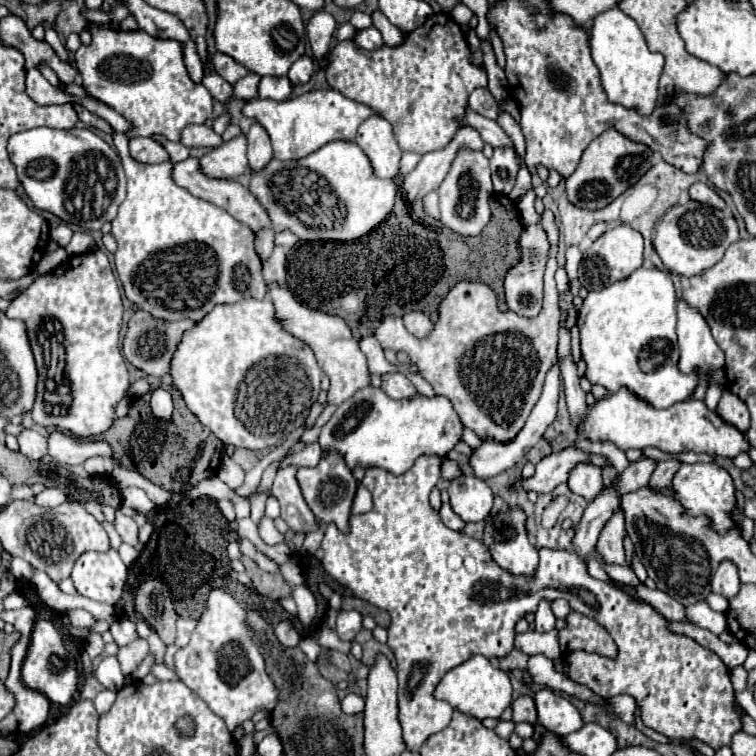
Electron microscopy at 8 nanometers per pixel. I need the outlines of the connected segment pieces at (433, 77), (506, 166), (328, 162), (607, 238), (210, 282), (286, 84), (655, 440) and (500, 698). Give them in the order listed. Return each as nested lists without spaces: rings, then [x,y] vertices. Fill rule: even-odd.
[[[434,14],[412,34],[406,34],[404,44],[398,48],[382,46],[374,52],[366,52],[354,40],[338,42],[328,56],[330,64],[326,68],[326,80],[334,90],[342,92],[344,96],[358,100],[380,112],[392,124],[394,138],[402,150],[428,154],[434,150],[442,150],[454,138],[458,130],[454,118],[464,116],[470,92],[478,86],[488,86],[486,70],[474,66],[470,54],[472,52],[468,48],[468,42],[460,26],[454,20],[450,20],[446,14]]]
[[[494,148],[494,154],[490,158],[490,168],[492,168],[494,190],[498,194],[508,194],[514,186],[516,172],[518,172],[518,162],[516,162],[514,150],[512,148]]]
[[[330,142],[330,144],[322,146],[318,152],[312,152],[310,156],[300,158],[300,160],[286,160],[286,162],[282,162],[282,160],[272,158],[262,170],[258,170],[258,172],[252,174],[252,178],[250,178],[250,192],[254,194],[254,198],[256,198],[256,200],[264,206],[264,210],[268,212],[268,218],[270,218],[270,222],[272,222],[274,232],[290,230],[290,232],[294,232],[294,234],[296,234],[300,240],[304,240],[304,242],[316,242],[316,240],[322,240],[322,242],[328,242],[328,240],[352,242],[352,240],[358,240],[358,238],[362,238],[364,234],[368,234],[374,226],[378,226],[378,224],[380,224],[380,222],[392,212],[394,200],[396,200],[396,194],[398,194],[398,184],[396,184],[394,180],[378,180],[378,178],[374,176],[372,168],[370,168],[370,160],[368,160],[368,156],[358,148],[356,142]],[[320,178],[322,178],[322,180],[326,182],[326,186],[334,192],[334,196],[336,196],[336,200],[338,200],[338,206],[336,206],[336,200],[320,200]]]
[[[614,226],[608,228],[588,250],[584,250],[584,258],[580,262],[580,282],[588,290],[598,290],[610,286],[612,282],[624,280],[636,268],[642,266],[642,236],[634,232],[630,226]]]
[[[120,132],[112,134],[114,146],[122,158],[126,178],[128,178],[128,196],[122,202],[118,216],[112,220],[112,236],[118,242],[116,250],[116,270],[124,286],[124,294],[138,308],[150,312],[160,320],[202,320],[218,304],[234,304],[244,298],[262,300],[266,294],[262,264],[254,250],[254,232],[232,218],[224,208],[218,208],[212,202],[192,196],[186,188],[178,186],[172,180],[172,162],[162,164],[140,164],[128,154],[128,138]]]
[[[262,76],[258,82],[258,98],[286,100],[292,92],[290,80],[286,76]]]
[[[620,388],[614,394],[608,394],[606,398],[596,400],[592,406],[588,406],[586,416],[580,420],[576,428],[580,438],[588,438],[592,442],[604,440],[612,442],[622,452],[630,448],[644,450],[648,446],[658,448],[666,454],[680,454],[680,452],[706,452],[706,454],[718,454],[726,458],[734,458],[740,452],[748,452],[750,444],[742,432],[738,432],[734,426],[726,424],[716,412],[708,410],[702,400],[684,400],[670,408],[654,408],[628,388]]]
[[[472,656],[460,666],[452,668],[438,684],[436,688],[436,698],[446,700],[452,708],[476,716],[480,720],[484,718],[500,718],[500,714],[510,706],[512,702],[512,684],[510,678],[504,670],[494,668],[490,660],[484,656]]]

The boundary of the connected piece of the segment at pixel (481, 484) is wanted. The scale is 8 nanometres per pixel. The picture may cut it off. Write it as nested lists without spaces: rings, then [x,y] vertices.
[[[458,476],[448,486],[450,506],[464,522],[480,522],[492,510],[494,494],[482,478]]]

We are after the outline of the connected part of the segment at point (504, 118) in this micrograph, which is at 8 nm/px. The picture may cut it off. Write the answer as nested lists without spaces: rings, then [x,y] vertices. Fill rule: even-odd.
[[[500,112],[498,124],[504,128],[505,133],[512,139],[515,151],[519,154],[522,164],[525,166],[524,156],[526,153],[525,138],[519,124],[506,112]]]

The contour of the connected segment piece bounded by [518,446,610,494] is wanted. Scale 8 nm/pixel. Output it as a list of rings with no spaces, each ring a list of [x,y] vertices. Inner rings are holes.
[[[570,446],[570,448],[562,450],[562,452],[550,454],[544,460],[540,460],[536,464],[536,474],[532,478],[522,478],[518,482],[518,486],[526,488],[526,490],[534,490],[538,494],[552,492],[558,484],[562,484],[562,482],[568,480],[570,472],[578,464],[584,464],[584,462],[590,462],[590,464],[600,466],[600,468],[610,466],[610,462],[608,462],[606,456],[590,454],[590,452],[584,452],[584,450],[576,448],[576,446]]]

